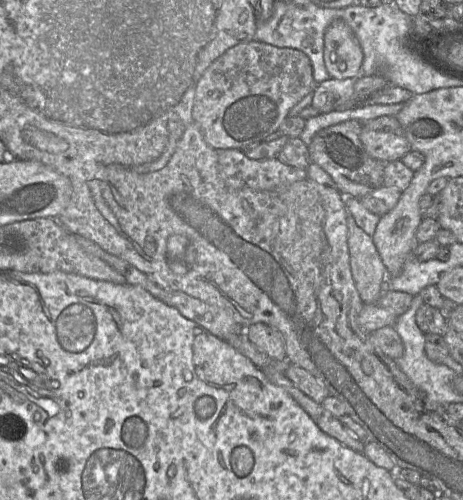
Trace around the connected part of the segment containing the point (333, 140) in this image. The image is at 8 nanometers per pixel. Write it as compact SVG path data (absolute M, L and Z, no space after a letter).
M347 120L320 130L308 145L310 161L319 165L335 182L345 197L362 198L381 187L386 162L370 157L360 140L363 122Z

